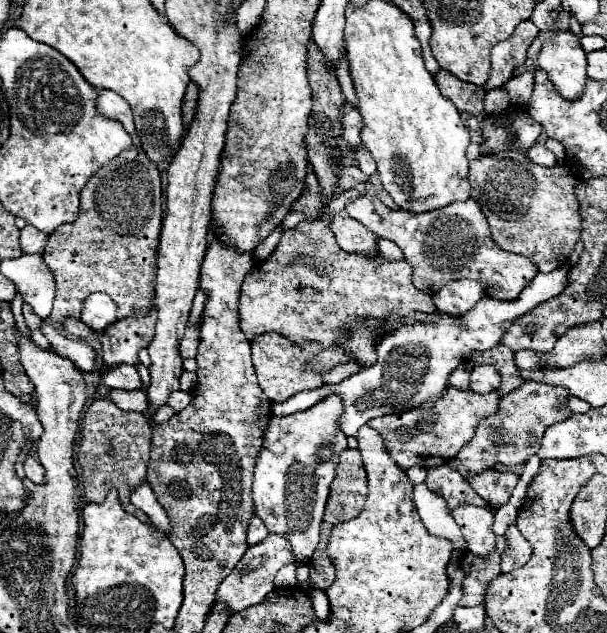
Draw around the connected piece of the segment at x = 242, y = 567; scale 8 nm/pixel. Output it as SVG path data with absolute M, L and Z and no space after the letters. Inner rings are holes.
M268 533L268 537L264 541L260 541L258 545L250 547L244 553L244 557L238 561L234 571L220 583L218 593L216 593L216 601L226 603L230 613L236 613L236 611L242 611L250 605L260 603L274 589L274 575L278 573L278 569L282 569L284 565L294 563L294 561L296 561L296 557L292 553L292 545L290 545L288 537Z

